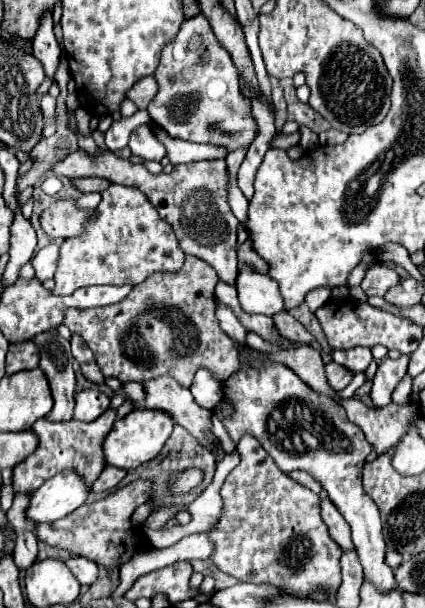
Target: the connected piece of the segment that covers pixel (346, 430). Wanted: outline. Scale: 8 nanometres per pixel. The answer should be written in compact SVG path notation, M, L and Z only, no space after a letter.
M218 301L216 319L222 331L238 342L240 349L240 369L224 383L224 395L232 401L234 413L222 423L234 443L238 443L244 433L250 433L282 471L290 473L292 469L302 469L314 475L352 529L352 543L364 567L364 577L382 591L396 589L394 571L384 563L384 537L378 507L362 489L360 475L372 447L364 439L360 427L350 423L344 409L330 397L312 391L290 367L272 361L266 353L250 351L246 342L248 329L242 327L230 307Z

